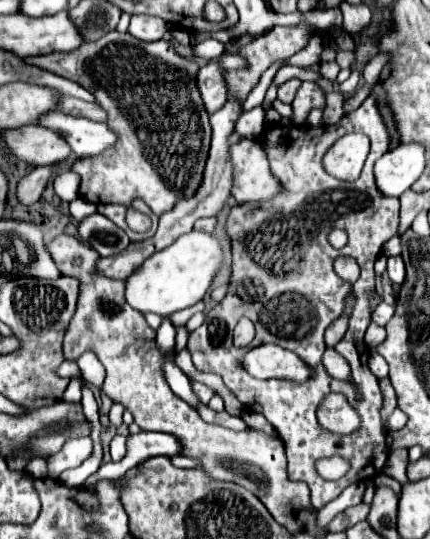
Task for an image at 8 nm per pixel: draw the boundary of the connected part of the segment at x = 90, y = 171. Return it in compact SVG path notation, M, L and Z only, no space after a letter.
M110 31L102 39L86 41L80 49L72 53L50 53L40 57L26 59L32 65L44 67L56 75L72 79L94 93L96 101L108 111L108 125L118 135L118 143L108 149L104 155L78 159L72 171L82 177L80 197L90 203L122 203L130 205L134 199L142 199L156 215L162 215L182 199L190 199L196 195L202 185L202 175L210 151L212 127L210 115L202 103L202 95L198 91L198 61L180 55L170 41L140 41L130 33Z

